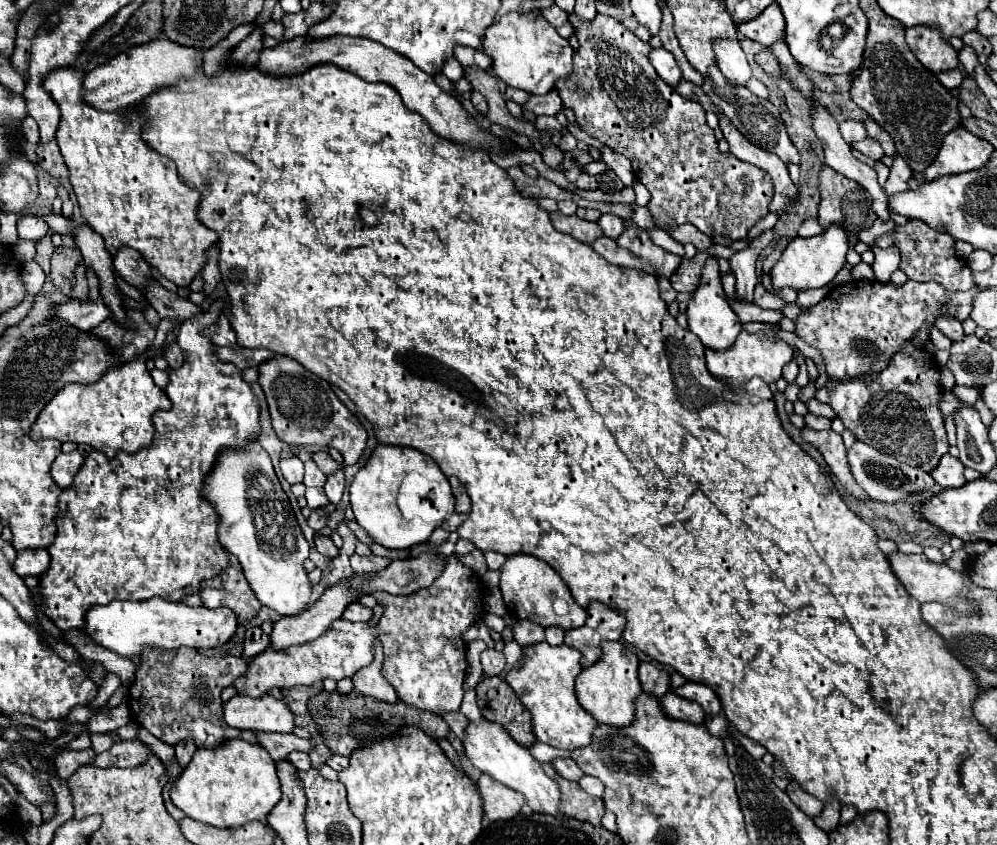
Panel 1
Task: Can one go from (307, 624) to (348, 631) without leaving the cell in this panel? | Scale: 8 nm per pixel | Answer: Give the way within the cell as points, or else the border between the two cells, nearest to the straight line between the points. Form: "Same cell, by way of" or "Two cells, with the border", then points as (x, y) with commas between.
Two cells, with the border (277, 650), (288, 650), (291, 646), (300, 646), (305, 642), (319, 638), (323, 632), (329, 629), (329, 626), (334, 621), (342, 617)

